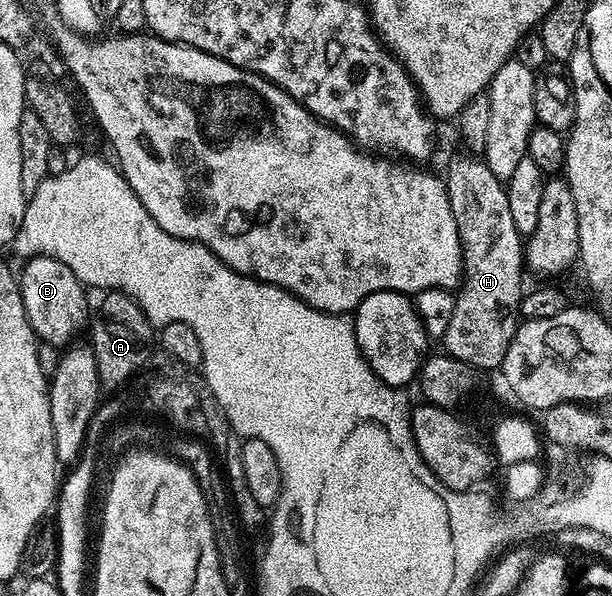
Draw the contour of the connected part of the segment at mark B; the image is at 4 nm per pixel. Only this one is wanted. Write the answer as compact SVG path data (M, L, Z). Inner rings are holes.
M45 254L33 255L25 263L28 264L18 271L18 282L22 305L26 309L26 317L30 321L32 331L40 343L67 348L83 327L85 330L90 319L88 299L84 296L86 288L78 281L78 277L74 277L74 273L70 273L66 265L62 265L62 261L54 257Z

